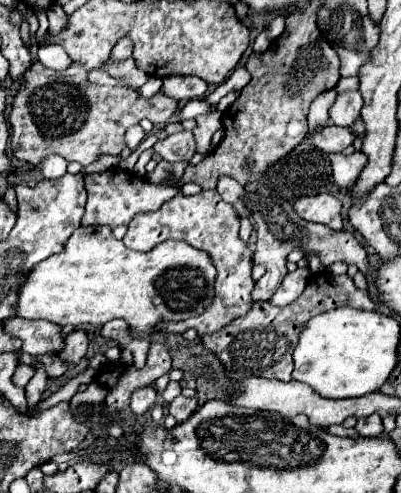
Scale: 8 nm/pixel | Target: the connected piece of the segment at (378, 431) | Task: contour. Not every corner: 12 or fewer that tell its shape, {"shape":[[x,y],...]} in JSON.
{"shape":[[379,414],[359,418],[355,430],[363,438],[383,434]]}

